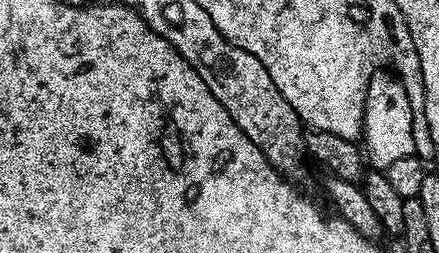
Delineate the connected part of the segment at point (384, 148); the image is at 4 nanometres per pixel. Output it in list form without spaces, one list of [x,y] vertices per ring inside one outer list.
[[[386,68],[378,69],[373,75],[373,79],[369,79],[369,87],[365,95],[361,141],[365,146],[366,160],[370,164],[372,161],[375,164],[372,166],[379,171],[386,171],[396,159],[414,157],[417,153],[415,127],[417,113],[412,106],[408,86],[402,80],[399,82],[398,79],[400,80],[394,72],[388,71]]]

